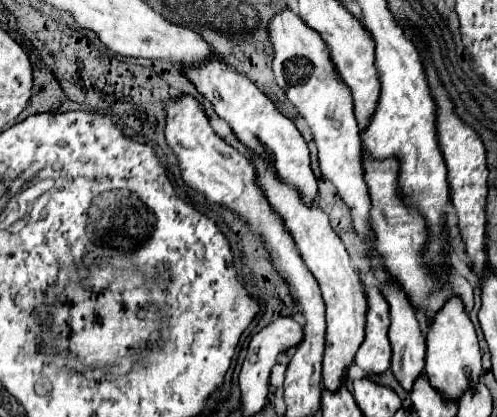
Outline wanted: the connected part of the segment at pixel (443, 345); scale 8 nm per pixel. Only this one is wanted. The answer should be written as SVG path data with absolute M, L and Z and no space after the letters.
M457 296L449 298L441 312L435 312L427 322L427 356L425 356L425 372L431 380L431 384L443 392L443 396L449 396L457 400L469 386L481 376L481 352L477 346L477 334L473 328L473 322L469 318L469 312L465 310L463 300Z

